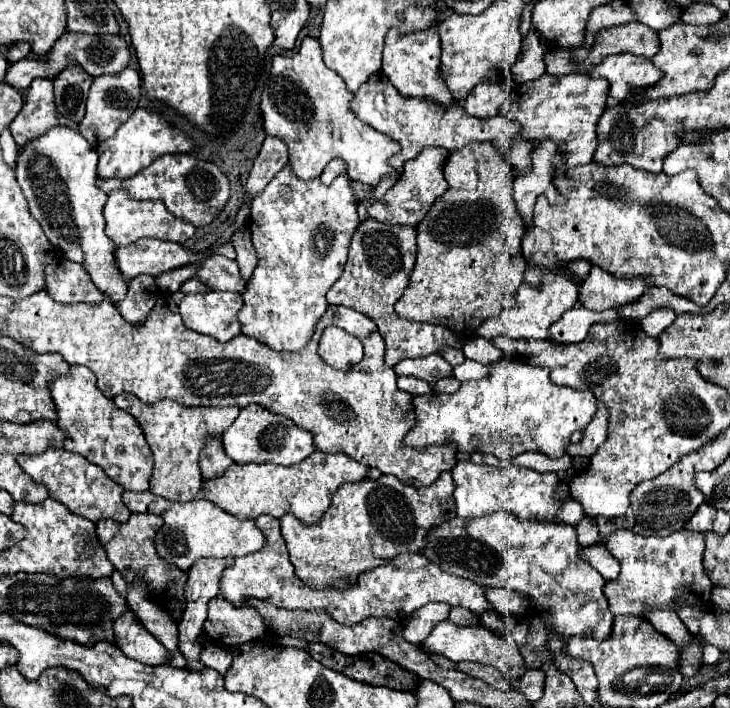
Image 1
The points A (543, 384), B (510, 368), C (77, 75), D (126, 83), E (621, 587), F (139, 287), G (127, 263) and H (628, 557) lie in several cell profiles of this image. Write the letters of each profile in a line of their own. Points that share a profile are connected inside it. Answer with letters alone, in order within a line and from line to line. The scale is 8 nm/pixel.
A B
C
D
E H
F
G

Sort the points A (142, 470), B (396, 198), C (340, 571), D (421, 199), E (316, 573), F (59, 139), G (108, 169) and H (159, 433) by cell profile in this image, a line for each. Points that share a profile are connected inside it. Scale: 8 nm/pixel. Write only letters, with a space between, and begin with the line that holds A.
A
B D
C E
F
G
H

